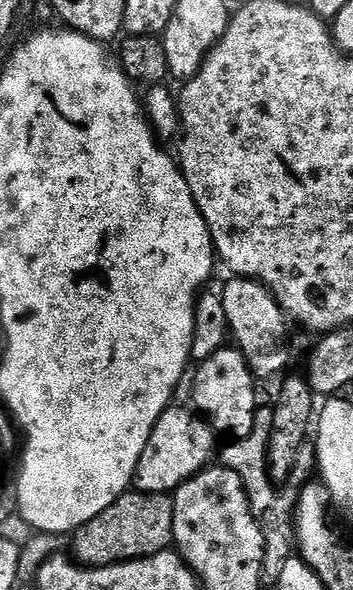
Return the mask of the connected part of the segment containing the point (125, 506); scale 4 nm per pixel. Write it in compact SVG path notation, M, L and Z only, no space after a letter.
M131 489L73 532L73 558L83 567L107 567L169 551L174 542L173 516L174 500L169 494Z

